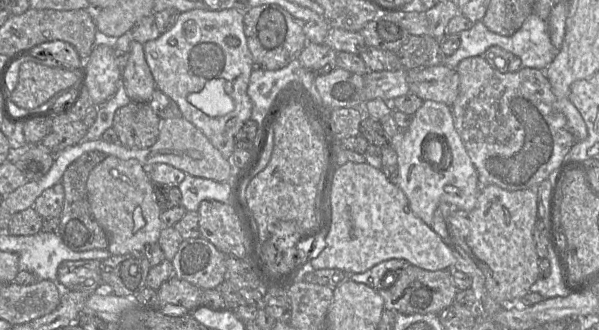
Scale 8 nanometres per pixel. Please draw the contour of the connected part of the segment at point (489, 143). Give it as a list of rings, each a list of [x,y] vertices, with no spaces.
[[[475,56],[463,59],[458,64],[456,71],[459,75],[460,84],[458,97],[451,106],[454,127],[462,139],[468,156],[479,174],[481,184],[494,184],[508,191],[537,189],[540,183],[548,179],[551,174],[555,175],[560,171],[564,166],[566,155],[575,143],[575,139],[569,131],[566,117],[558,110],[558,103],[545,74],[545,70],[522,67],[516,72],[501,73],[492,68],[483,56]]]

